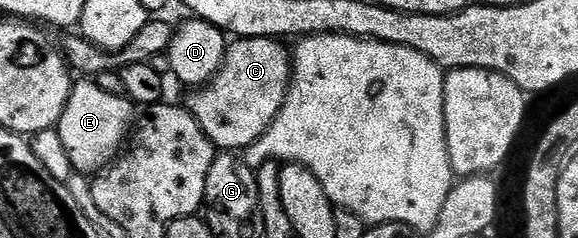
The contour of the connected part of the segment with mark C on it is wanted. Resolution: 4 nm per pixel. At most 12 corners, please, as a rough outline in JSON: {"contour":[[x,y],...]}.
{"contour":[[274,37],[227,46],[186,108],[219,151],[277,119],[292,54]]}

